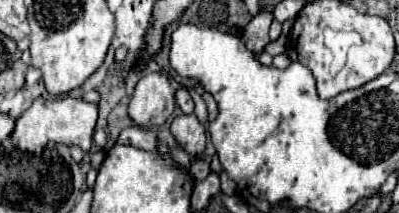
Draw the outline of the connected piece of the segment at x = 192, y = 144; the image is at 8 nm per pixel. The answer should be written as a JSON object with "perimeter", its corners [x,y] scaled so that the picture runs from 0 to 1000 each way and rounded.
{"perimeter":[[[456,535],[436,554],[431,573],[431,629],[441,638],[441,667],[471,714],[471,723],[506,723],[516,695],[516,610],[511,582],[491,554],[491,535]]]}

